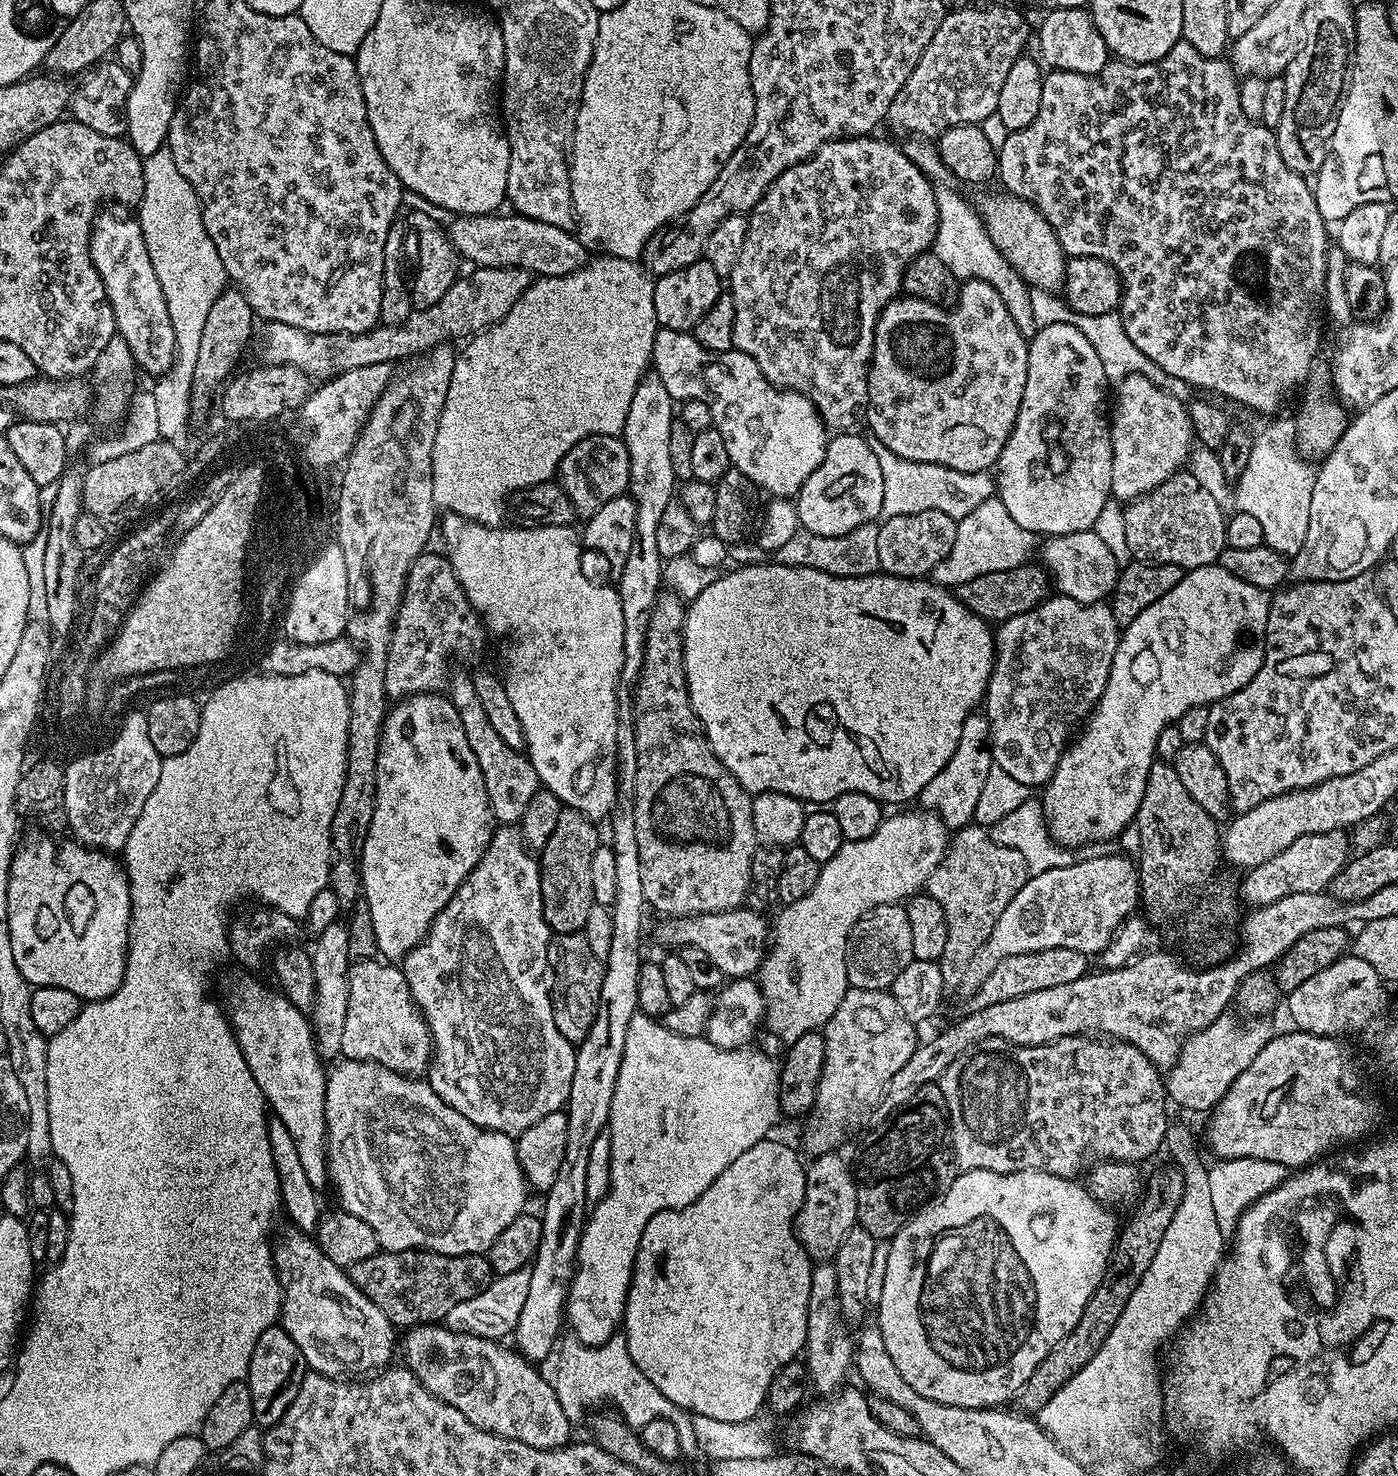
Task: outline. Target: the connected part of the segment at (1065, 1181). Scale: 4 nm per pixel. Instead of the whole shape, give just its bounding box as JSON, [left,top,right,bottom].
[875,1170,1118,1408]

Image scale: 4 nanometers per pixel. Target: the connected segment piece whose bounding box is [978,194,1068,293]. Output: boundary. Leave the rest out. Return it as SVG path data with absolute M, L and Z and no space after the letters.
M999 195L988 196L978 204L984 228L990 234L994 246L998 246L1000 253L1033 289L1041 288L1044 292L1059 293L1064 286L1068 260L1058 242L1056 231L1029 200L1020 196Z

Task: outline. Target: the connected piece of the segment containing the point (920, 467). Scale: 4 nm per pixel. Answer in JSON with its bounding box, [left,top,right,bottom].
[892,454,995,521]

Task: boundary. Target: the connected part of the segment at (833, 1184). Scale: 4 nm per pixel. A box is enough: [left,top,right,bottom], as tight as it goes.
[794,1152,858,1262]

